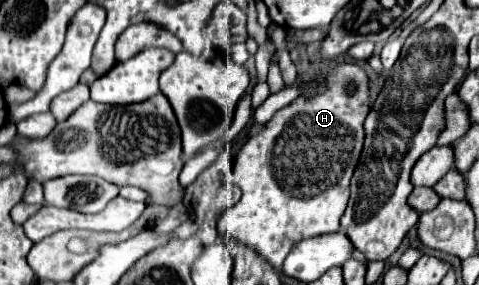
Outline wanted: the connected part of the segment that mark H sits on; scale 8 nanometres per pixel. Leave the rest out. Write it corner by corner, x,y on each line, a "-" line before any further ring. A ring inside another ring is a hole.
339,63
333,65
329,73
323,79
317,79
315,83
323,91
311,97
301,95
287,107
279,109
257,135
251,135
243,143
243,147
235,155
233,171
225,177
227,183
239,185
243,195
237,205
229,207
219,215
219,233
225,237
237,237
241,243
259,251
259,255
263,255
263,259
273,263
273,267
277,269
285,261
285,255
291,251
291,247
301,239
335,233
341,229
339,221
349,201
349,181
363,151
363,121
371,111
369,79
365,69
355,63
-
347,81
355,81
355,85
359,87
355,95
345,93

